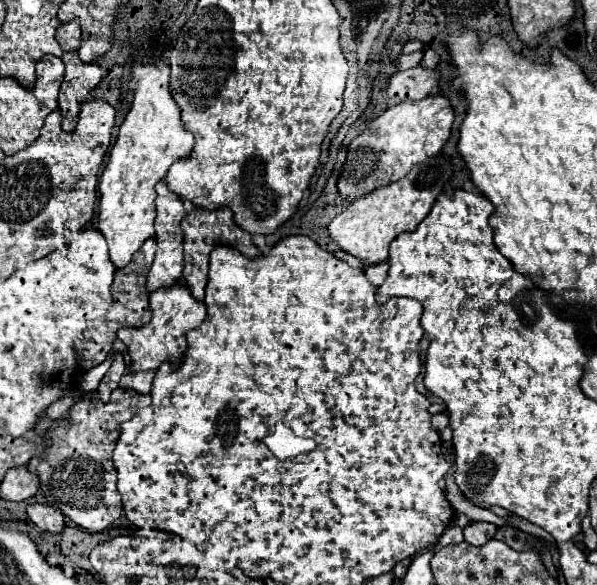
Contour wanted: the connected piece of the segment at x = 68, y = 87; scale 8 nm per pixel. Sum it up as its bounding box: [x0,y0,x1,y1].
[58,53,102,133]

